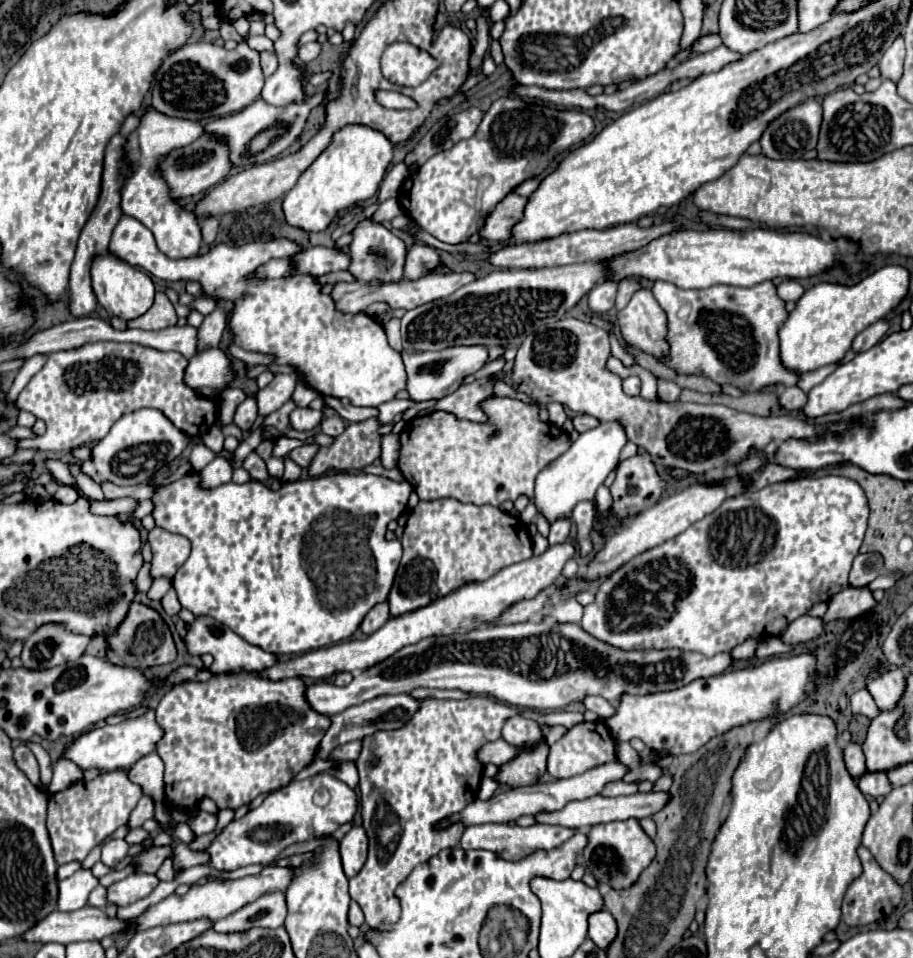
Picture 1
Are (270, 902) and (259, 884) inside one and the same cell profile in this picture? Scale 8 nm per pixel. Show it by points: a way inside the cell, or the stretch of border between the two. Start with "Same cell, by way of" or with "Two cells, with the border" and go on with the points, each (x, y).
Two cells, with the border (213, 924), (239, 911), (244, 905), (256, 901), (264, 893), (274, 891), (285, 892)

